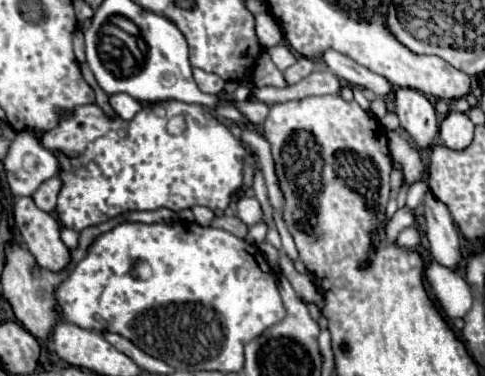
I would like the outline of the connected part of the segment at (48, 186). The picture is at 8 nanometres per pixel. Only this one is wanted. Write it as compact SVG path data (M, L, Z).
M54 176L50 180L46 180L36 192L34 192L34 202L40 210L44 212L54 212L56 210L56 200L58 200L58 192L62 188L60 176Z

